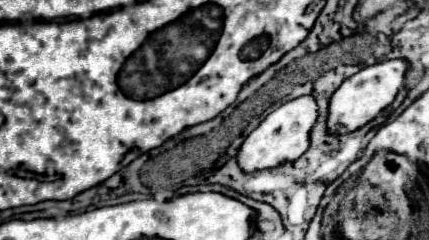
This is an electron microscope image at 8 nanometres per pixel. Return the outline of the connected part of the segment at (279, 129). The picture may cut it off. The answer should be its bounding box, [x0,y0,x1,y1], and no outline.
[237,96,317,174]

